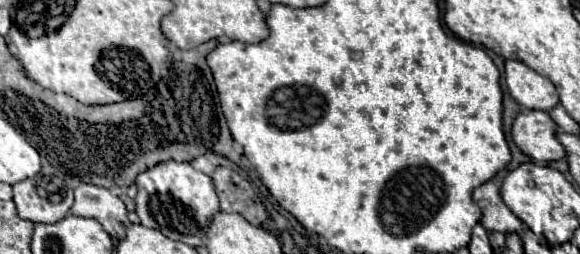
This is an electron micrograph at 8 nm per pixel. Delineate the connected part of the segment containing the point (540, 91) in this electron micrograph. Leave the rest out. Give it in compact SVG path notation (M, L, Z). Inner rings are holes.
M506 60L506 84L510 96L526 108L550 112L560 102L554 84L520 60Z

